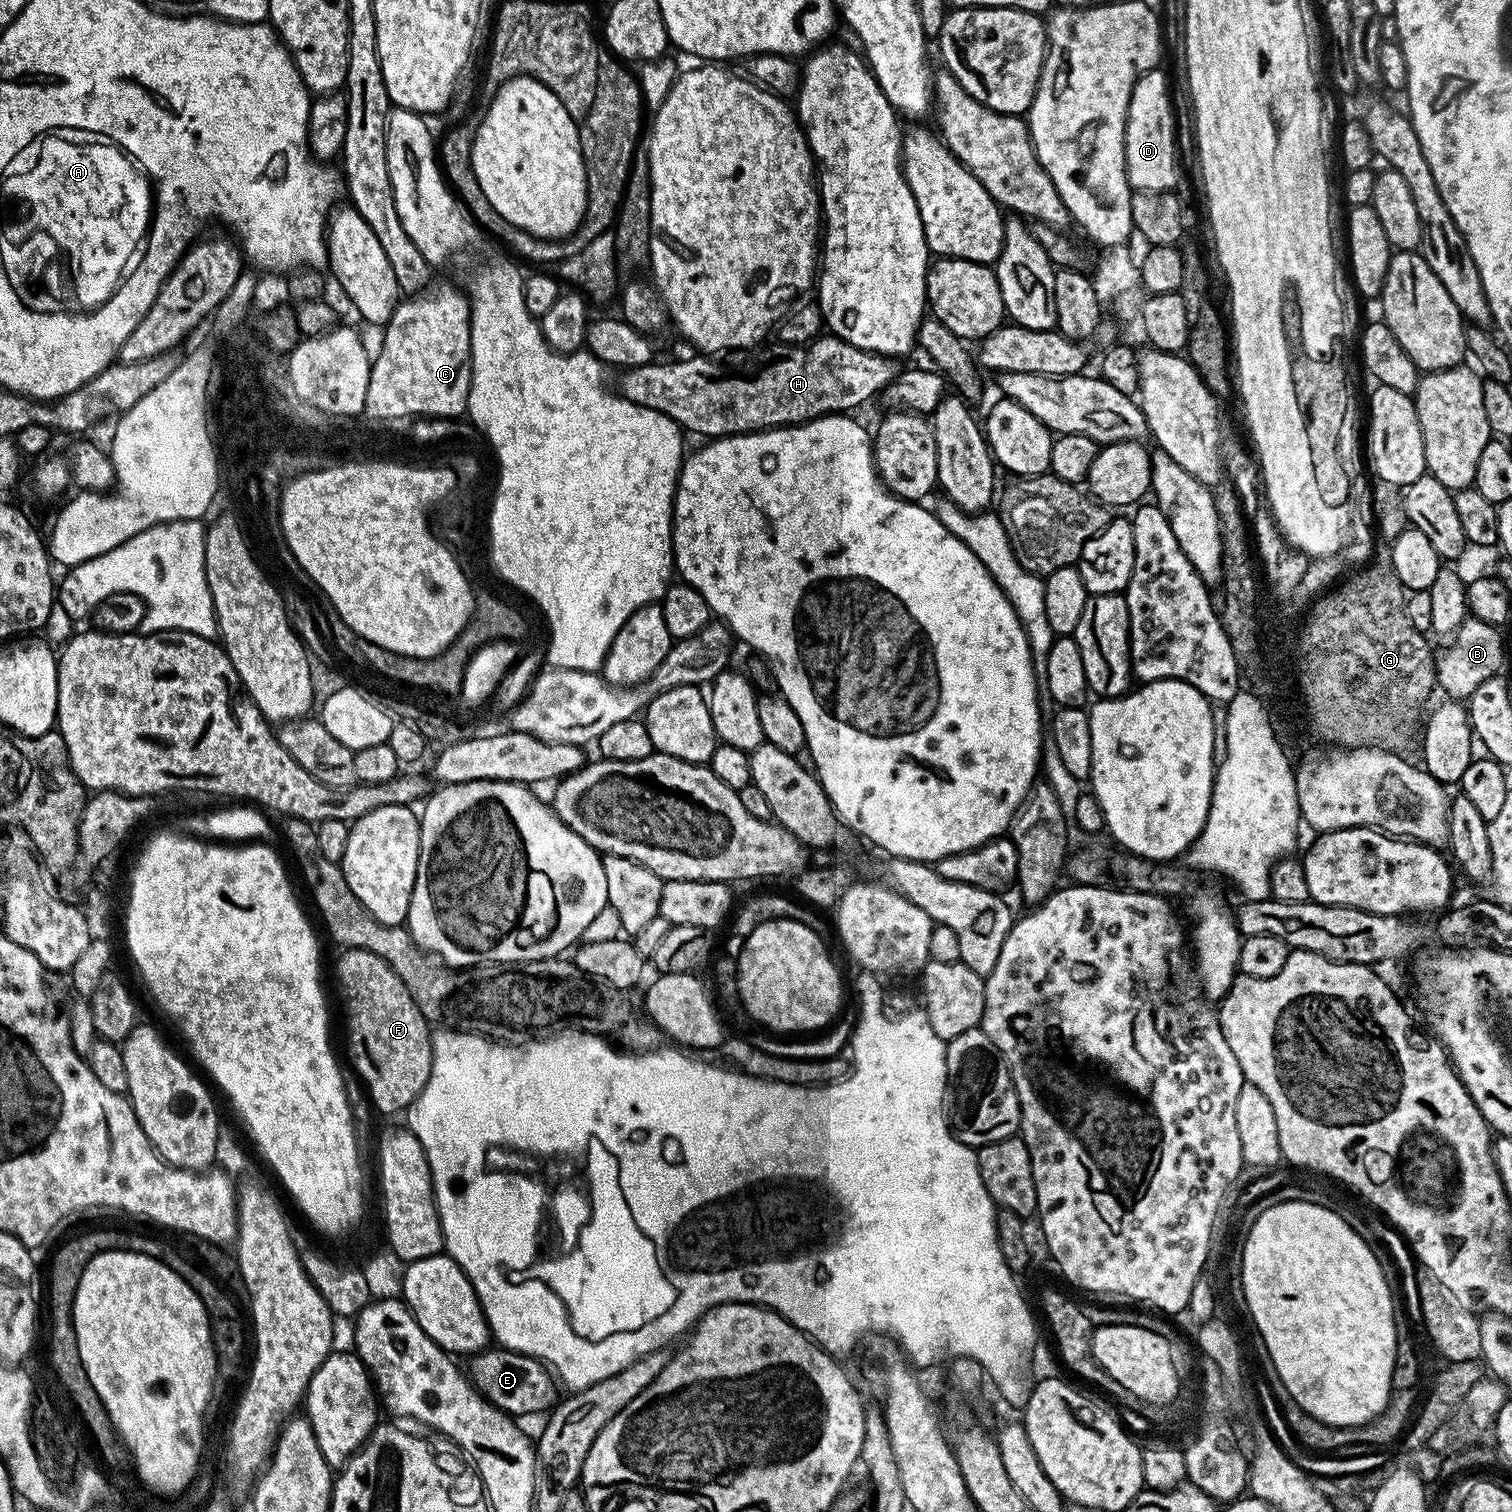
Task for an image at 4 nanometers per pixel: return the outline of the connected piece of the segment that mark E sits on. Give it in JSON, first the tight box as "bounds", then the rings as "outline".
{"bounds":[466,1346,558,1418],"outline":[[[489,1346],[482,1352],[475,1353],[471,1357],[472,1360],[466,1364],[466,1375],[471,1380],[473,1386],[480,1392],[482,1396],[491,1402],[496,1408],[501,1408],[513,1418],[521,1418],[520,1416],[532,1416],[535,1412],[547,1413],[556,1407],[558,1403],[558,1395],[556,1396],[556,1388],[558,1389],[558,1381],[550,1371],[548,1365],[541,1360],[536,1360],[532,1356],[527,1356],[521,1352],[510,1352],[499,1346]]]}

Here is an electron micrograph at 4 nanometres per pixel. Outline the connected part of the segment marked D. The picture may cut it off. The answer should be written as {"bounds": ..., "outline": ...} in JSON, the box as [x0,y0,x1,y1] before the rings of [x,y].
{"bounds":[1124,70,1180,192],"outline":[[[1153,70],[1144,73],[1134,86],[1128,121],[1124,131],[1124,153],[1128,184],[1138,192],[1167,192],[1175,189],[1180,172],[1176,169],[1176,128],[1172,125],[1172,100],[1168,97],[1168,80]]]}

